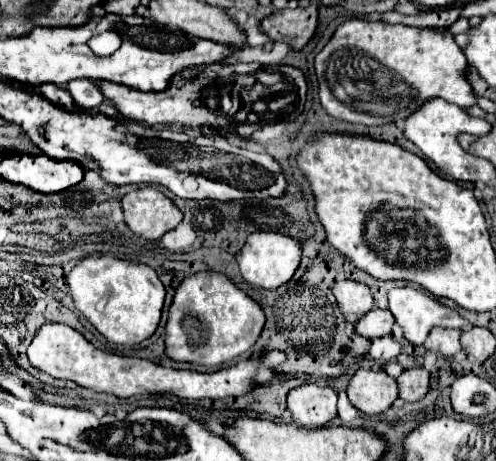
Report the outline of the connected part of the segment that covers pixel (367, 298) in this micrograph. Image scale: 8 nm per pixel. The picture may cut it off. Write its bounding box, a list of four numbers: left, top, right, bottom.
[333,281,375,325]

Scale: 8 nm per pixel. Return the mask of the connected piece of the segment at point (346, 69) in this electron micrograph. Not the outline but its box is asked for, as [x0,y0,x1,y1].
[315,17,475,125]

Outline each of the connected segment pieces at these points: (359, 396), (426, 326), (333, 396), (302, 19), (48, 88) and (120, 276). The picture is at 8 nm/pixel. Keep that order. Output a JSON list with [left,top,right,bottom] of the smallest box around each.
[[347,369,397,415],[389,287,469,345],[287,385,337,427],[259,5,317,49],[29,83,75,111],[67,255,165,345]]

